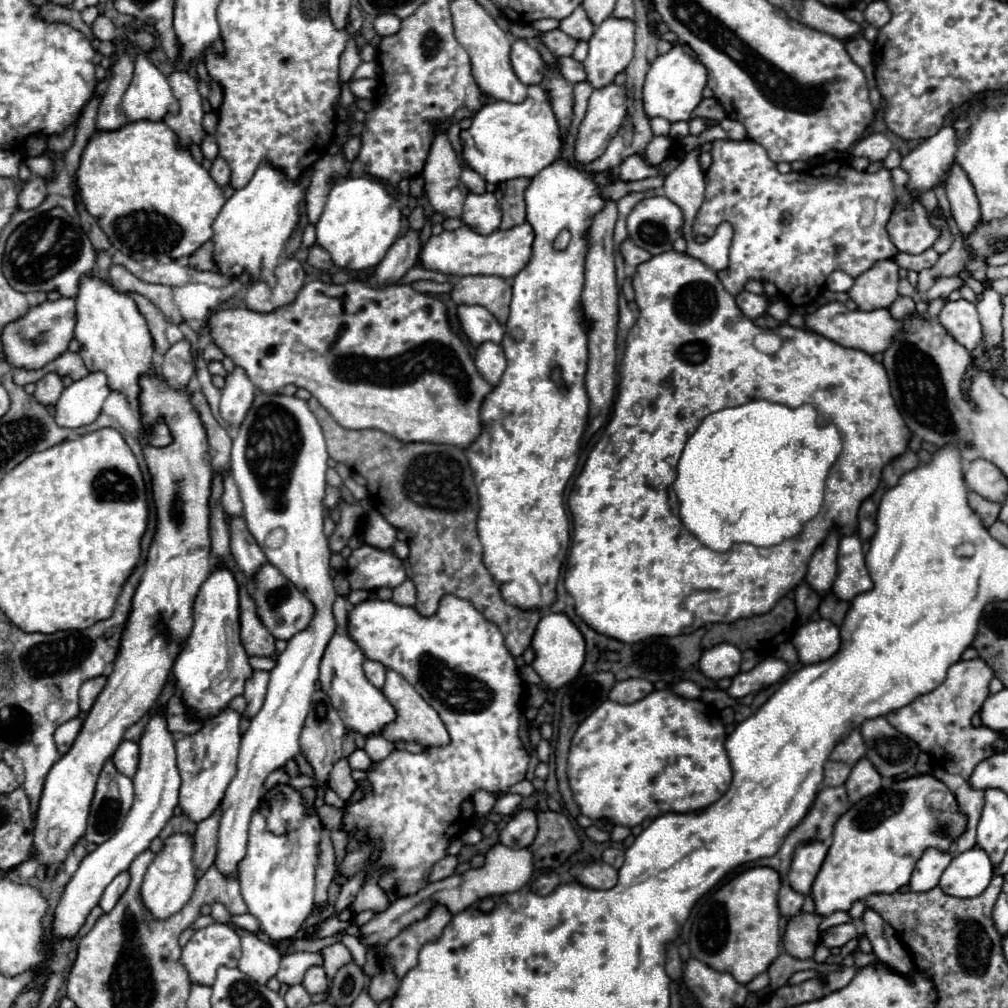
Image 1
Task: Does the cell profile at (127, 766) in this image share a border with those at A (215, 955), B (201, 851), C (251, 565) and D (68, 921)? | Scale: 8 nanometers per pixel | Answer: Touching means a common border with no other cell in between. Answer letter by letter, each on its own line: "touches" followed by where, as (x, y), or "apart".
A: apart
B: apart
C: apart
D: touches (138, 760)

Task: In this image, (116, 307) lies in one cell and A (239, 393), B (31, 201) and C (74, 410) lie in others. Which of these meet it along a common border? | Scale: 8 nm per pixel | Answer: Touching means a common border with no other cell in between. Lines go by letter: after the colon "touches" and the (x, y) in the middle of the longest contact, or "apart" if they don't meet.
A: apart
B: apart
C: touches (105, 375)

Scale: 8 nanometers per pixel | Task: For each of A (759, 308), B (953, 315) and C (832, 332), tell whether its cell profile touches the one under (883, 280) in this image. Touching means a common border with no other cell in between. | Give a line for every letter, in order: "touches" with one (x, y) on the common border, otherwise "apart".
A: apart
B: apart
C: touches (871, 310)

